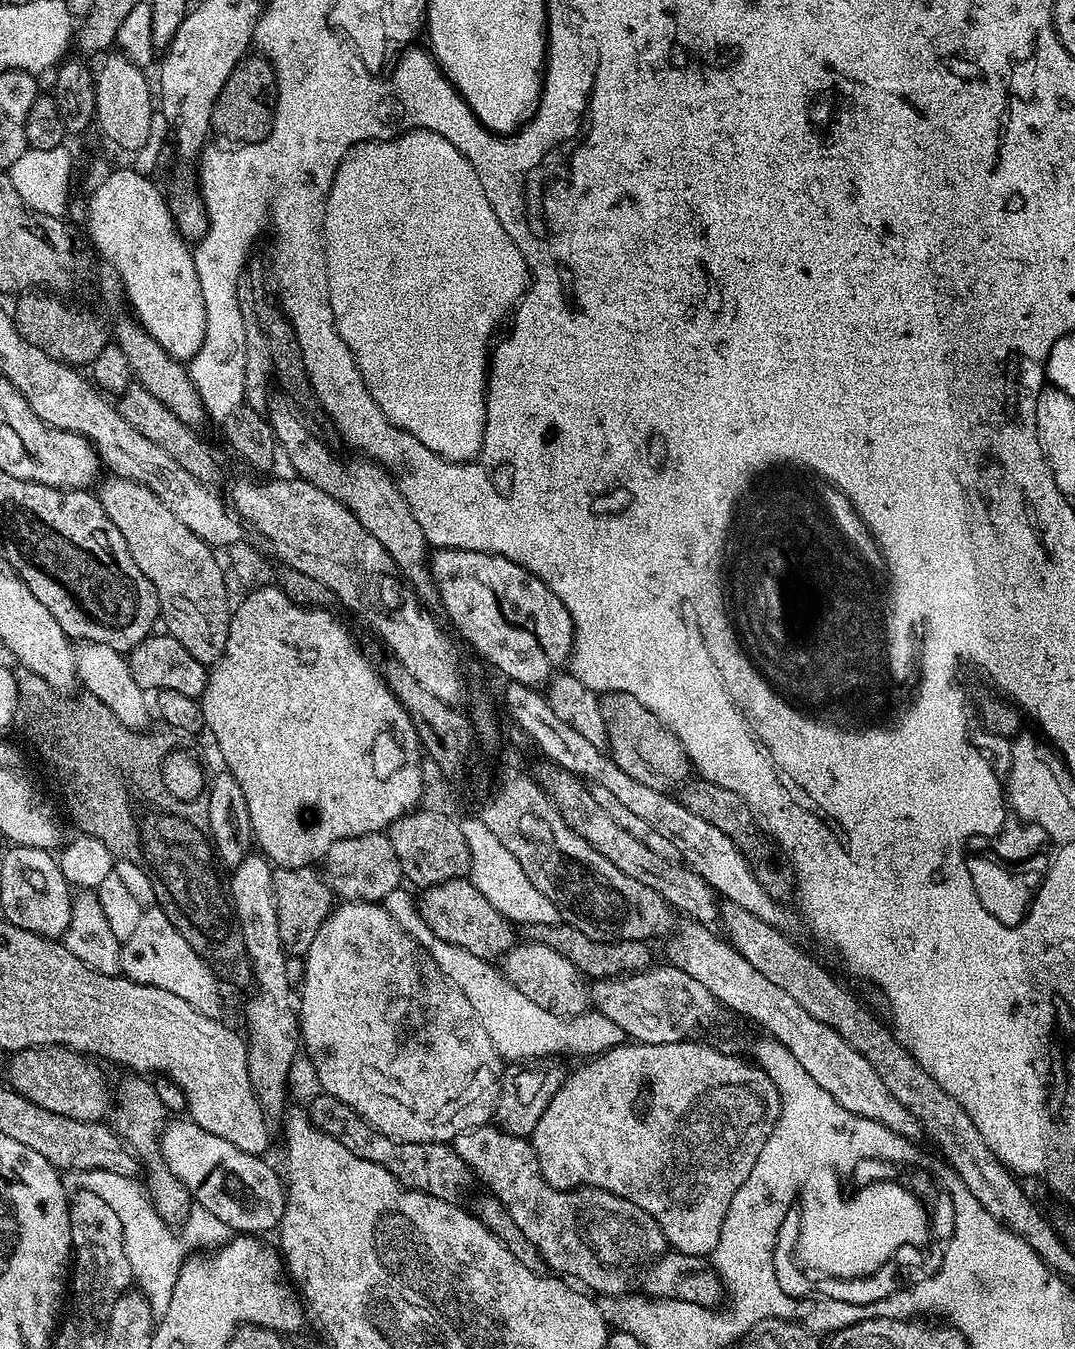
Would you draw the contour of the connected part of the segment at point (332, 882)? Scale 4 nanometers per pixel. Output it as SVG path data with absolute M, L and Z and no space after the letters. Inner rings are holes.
M371 832L334 842L322 861L322 868L333 893L344 902L382 902L390 890L399 888L402 884L398 854L394 854L394 846L390 846L384 832Z

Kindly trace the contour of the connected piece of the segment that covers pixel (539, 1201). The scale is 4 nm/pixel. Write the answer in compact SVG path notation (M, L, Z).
M489 1122L477 1128L462 1130L462 1134L456 1136L454 1147L458 1158L466 1162L475 1179L479 1183L481 1180L488 1187L485 1189L506 1205L522 1234L526 1234L526 1238L530 1238L530 1242L538 1246L538 1254L542 1254L545 1265L553 1273L563 1274L565 1277L573 1276L568 1277L573 1281L581 1280L576 1282L583 1285L589 1293L600 1298L625 1295L631 1289L628 1287L631 1286L636 1271L638 1276L641 1270L647 1269L659 1256L664 1255L666 1241L662 1230L655 1218L646 1214L646 1210L642 1210L642 1206L634 1206L634 1202L630 1202L624 1196L616 1196L613 1192L601 1188L561 1190L550 1186L550 1182L546 1182L538 1166L538 1158L532 1149L531 1139L503 1132L495 1123Z

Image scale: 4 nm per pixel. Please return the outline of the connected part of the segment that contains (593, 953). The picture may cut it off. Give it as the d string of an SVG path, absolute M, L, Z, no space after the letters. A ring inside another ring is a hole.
M533 921L523 925L525 939L529 943L549 946L562 957L573 962L581 975L592 979L623 977L630 973L642 972L653 965L651 945L643 940L600 940L589 938L582 930L563 922Z

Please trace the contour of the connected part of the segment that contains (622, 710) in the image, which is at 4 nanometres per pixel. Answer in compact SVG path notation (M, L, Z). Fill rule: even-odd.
M606 692L599 701L602 718L606 722L607 751L611 760L626 770L630 778L642 782L642 786L650 786L650 790L666 793L679 789L689 779L690 765L682 742L678 742L671 730L654 713L646 710L634 694Z

